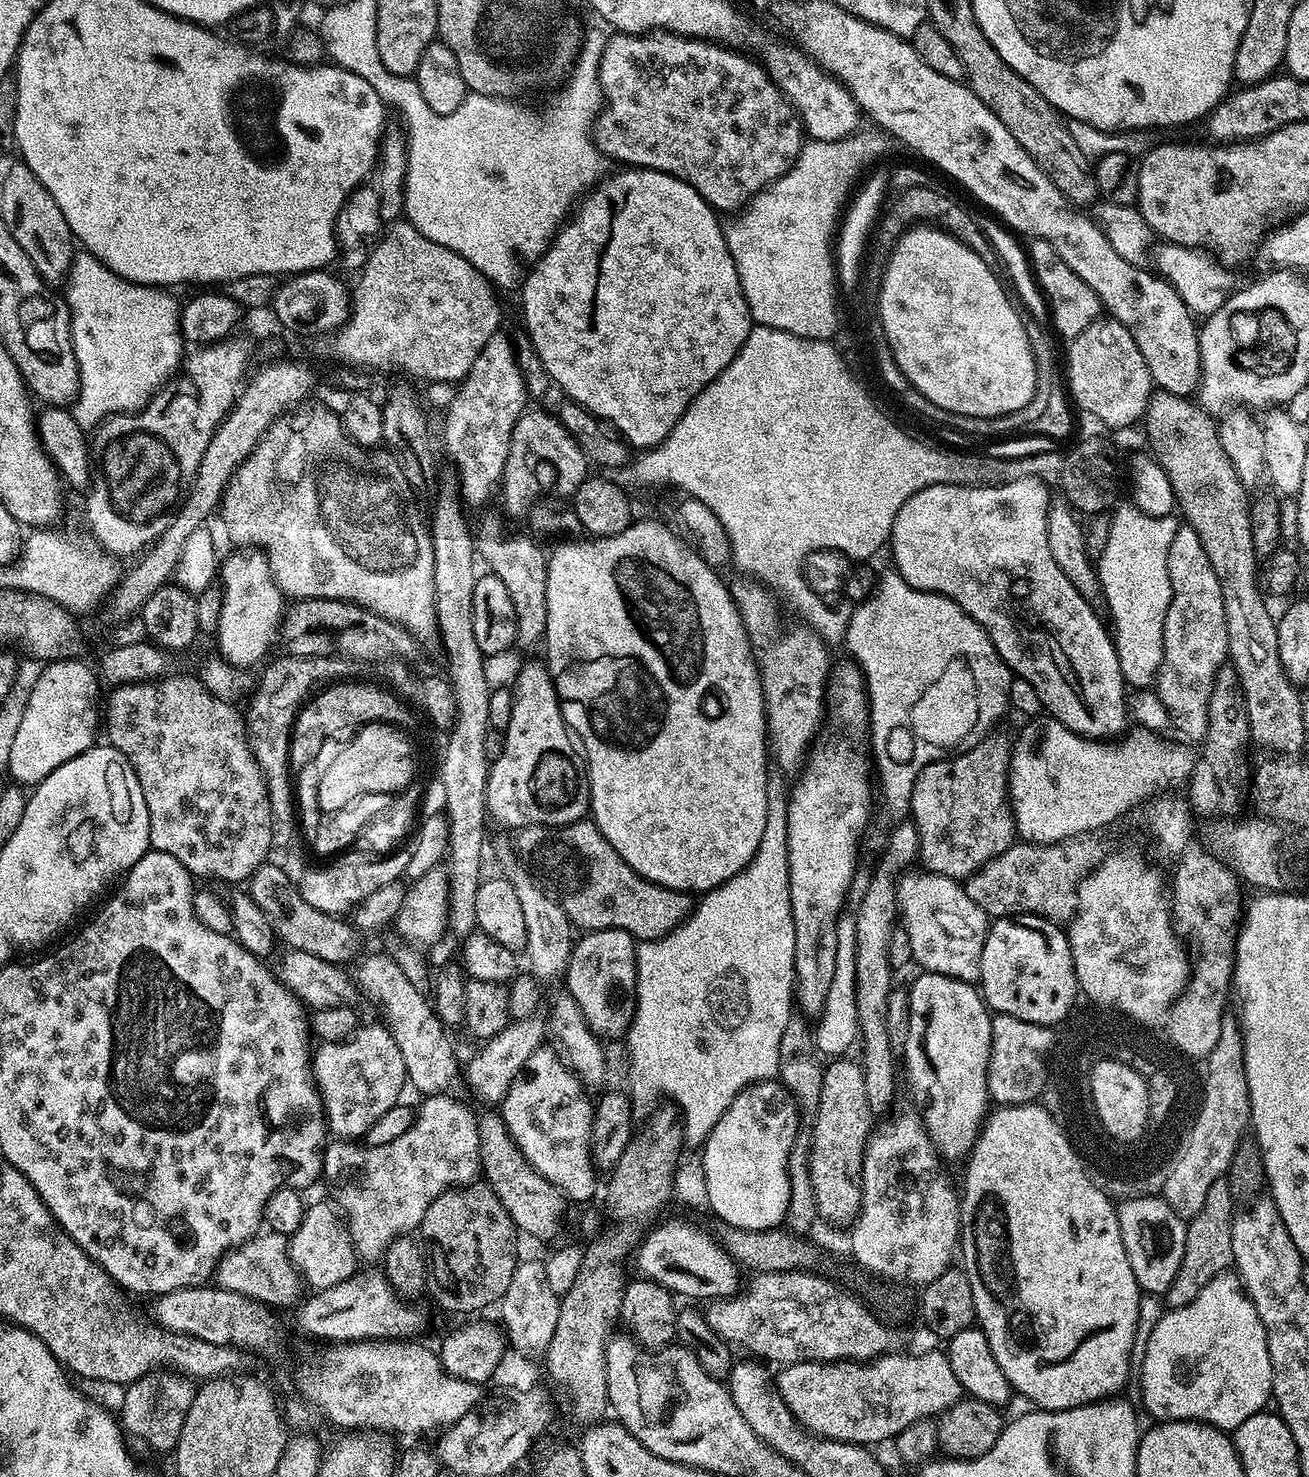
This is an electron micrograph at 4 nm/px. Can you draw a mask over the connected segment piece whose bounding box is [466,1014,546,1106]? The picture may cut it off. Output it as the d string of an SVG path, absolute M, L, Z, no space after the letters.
M533 1014L510 1022L501 1032L494 1034L488 1040L479 1045L480 1049L466 1060L466 1076L468 1072L468 1084L472 1092L480 1100L485 1100L488 1106L496 1106L503 1101L504 1096L510 1090L516 1077L524 1070L530 1057L545 1043L546 1020L540 1014Z

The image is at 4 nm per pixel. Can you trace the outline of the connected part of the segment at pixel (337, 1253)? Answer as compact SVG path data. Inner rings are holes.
M309 1203L304 1209L302 1226L298 1226L298 1230L289 1237L288 1254L292 1265L300 1273L303 1283L307 1287L309 1284L312 1290L338 1286L338 1282L348 1280L358 1272L358 1257L348 1229L341 1213L333 1205L332 1208L328 1204Z

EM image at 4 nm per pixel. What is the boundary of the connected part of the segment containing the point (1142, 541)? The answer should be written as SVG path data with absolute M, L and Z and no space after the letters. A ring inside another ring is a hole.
M1127 502L1111 513L1109 522L1109 538L1106 548L1098 559L1098 579L1103 599L1108 599L1108 612L1112 615L1110 628L1114 633L1114 643L1120 669L1124 675L1124 683L1129 689L1151 689L1156 683L1156 675L1160 673L1160 663L1164 647L1162 646L1162 630L1166 622L1166 610L1170 606L1172 587L1168 573L1168 555L1170 542L1174 542L1174 534L1178 527L1175 515L1151 516L1132 502Z

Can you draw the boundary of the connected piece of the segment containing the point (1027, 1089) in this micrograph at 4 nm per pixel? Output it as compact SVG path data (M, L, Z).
M1005 1012L995 1013L992 1017L992 1041L988 1058L988 1094L997 1105L1030 1103L1032 1092L1040 1089L1040 1062L1050 1056L1053 1029L1046 1024L1026 1022Z

